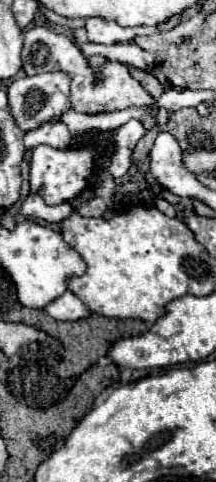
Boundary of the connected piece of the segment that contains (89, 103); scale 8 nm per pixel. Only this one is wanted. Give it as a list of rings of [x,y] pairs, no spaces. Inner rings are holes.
[[[47,26],[29,28],[25,32],[21,58],[23,58],[23,70],[27,76],[33,76],[43,70],[69,72],[69,76],[71,76],[70,102],[75,112],[101,114],[101,112],[113,112],[113,110],[123,110],[129,106],[143,106],[143,104],[153,102],[153,98],[141,88],[141,84],[135,78],[131,78],[125,64],[109,62],[109,64],[103,64],[101,70],[93,70],[93,68],[89,68],[87,58],[79,52],[79,48],[75,46],[75,42],[71,38],[67,38],[65,34],[57,34]],[[97,74],[101,74],[101,84],[95,82]]]

